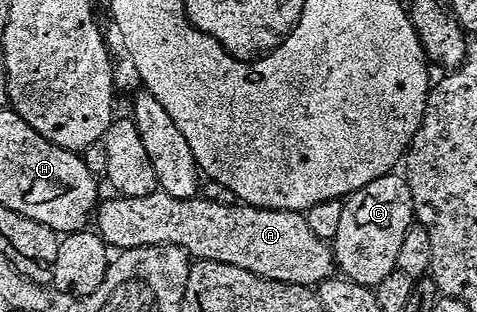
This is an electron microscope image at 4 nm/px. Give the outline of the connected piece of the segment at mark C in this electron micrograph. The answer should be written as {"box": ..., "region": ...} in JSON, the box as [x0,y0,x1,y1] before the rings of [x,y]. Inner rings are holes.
{"box":[332,174,415,286],"region":[[[387,174],[360,186],[345,197],[340,210],[340,227],[332,241],[337,271],[347,280],[371,286],[396,269],[396,253],[410,224],[415,223],[414,203],[405,175]]]}

